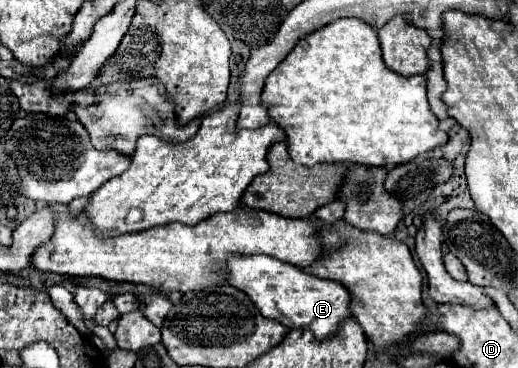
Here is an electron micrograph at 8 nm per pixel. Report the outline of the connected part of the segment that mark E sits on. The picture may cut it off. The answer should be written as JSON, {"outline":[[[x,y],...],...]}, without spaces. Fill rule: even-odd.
{"outline":[[[235,256],[229,258],[229,278],[227,284],[245,290],[249,298],[257,304],[265,318],[277,320],[287,328],[309,328],[317,340],[333,336],[341,322],[351,316],[351,294],[347,288],[333,280],[321,280],[305,270],[281,262],[271,256]]]}

